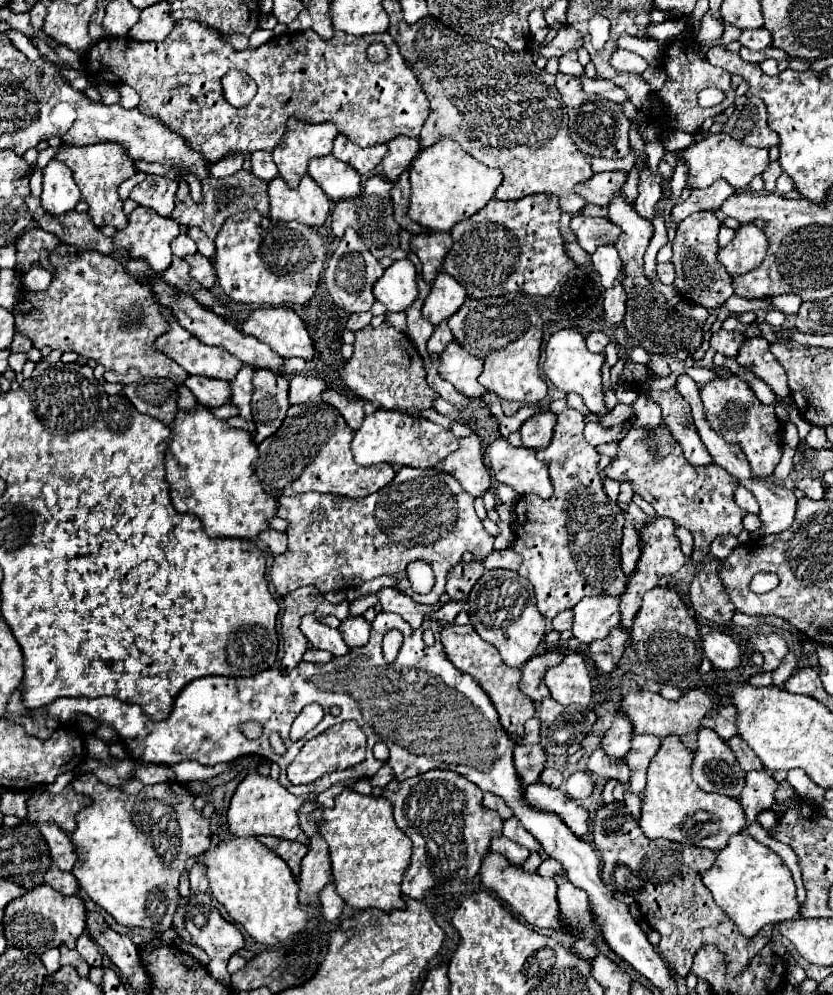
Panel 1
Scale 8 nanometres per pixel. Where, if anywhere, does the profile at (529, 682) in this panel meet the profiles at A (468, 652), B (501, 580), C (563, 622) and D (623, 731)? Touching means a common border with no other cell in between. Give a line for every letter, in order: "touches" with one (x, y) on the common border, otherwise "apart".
A: touches (522, 691)
B: touches (529, 658)
C: apart
D: apart

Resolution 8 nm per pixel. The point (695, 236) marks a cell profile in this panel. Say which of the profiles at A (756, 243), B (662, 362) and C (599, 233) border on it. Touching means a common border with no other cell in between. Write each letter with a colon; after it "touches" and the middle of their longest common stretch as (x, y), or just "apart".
A: touches (721, 264)
B: apart
C: apart

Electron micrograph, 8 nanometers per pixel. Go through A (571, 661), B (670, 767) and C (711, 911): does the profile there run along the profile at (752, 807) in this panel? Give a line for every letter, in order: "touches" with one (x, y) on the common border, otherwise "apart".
A: apart
B: touches (743, 811)
C: apart

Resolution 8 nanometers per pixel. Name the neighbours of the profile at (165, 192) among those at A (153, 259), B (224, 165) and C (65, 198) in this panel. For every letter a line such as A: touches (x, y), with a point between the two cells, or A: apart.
A: touches (154, 211)
B: apart
C: apart

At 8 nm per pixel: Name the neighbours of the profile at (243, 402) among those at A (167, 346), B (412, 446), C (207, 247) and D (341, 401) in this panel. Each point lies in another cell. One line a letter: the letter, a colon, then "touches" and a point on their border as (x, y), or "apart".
A: touches (236, 373)
B: apart
C: apart
D: apart

